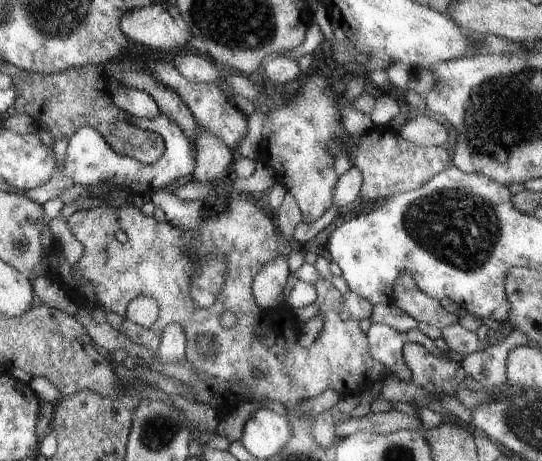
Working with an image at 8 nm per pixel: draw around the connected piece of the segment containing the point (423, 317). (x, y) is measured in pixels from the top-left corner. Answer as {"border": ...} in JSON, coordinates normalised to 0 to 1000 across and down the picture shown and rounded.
{"border":[[[740,590],[729,607],[729,616],[721,620],[718,655],[725,664],[732,664],[740,677],[747,677],[751,685],[766,690],[769,698],[803,707],[810,716],[825,711],[828,703],[847,698],[847,690],[858,685],[858,672],[851,672],[847,685],[821,677],[814,668],[810,651],[803,651],[803,646],[788,642],[780,629],[773,629],[769,616],[762,612],[758,594],[751,594],[751,590]]]}

